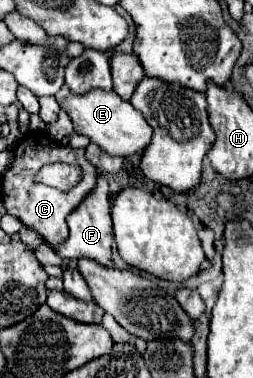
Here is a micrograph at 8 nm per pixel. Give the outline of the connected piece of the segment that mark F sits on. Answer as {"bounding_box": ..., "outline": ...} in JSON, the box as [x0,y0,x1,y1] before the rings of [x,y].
{"bounding_box":[56,176,114,266],"outline":[[[98,176],[98,182],[92,190],[92,194],[88,194],[88,198],[84,198],[84,202],[80,202],[78,210],[72,210],[72,214],[68,214],[68,228],[70,228],[70,236],[68,240],[64,240],[58,248],[56,254],[60,258],[90,258],[100,262],[102,266],[112,266],[112,240],[114,240],[114,232],[112,232],[112,218],[110,218],[110,192],[108,192],[108,180],[106,176]]]}

